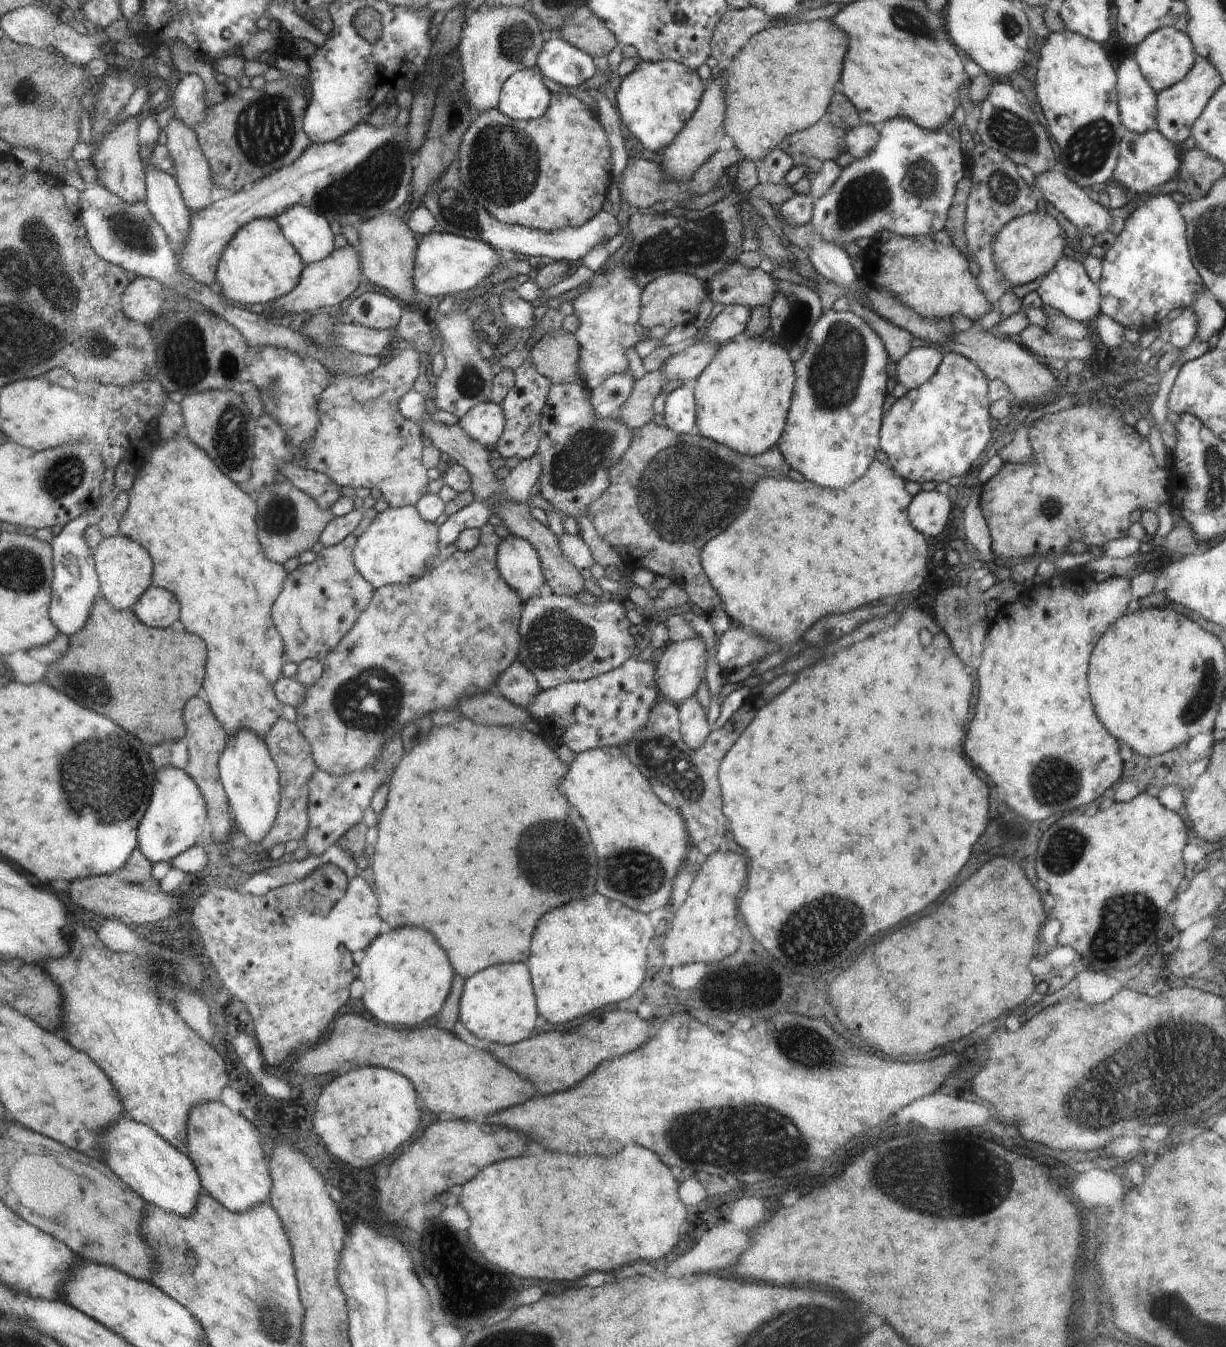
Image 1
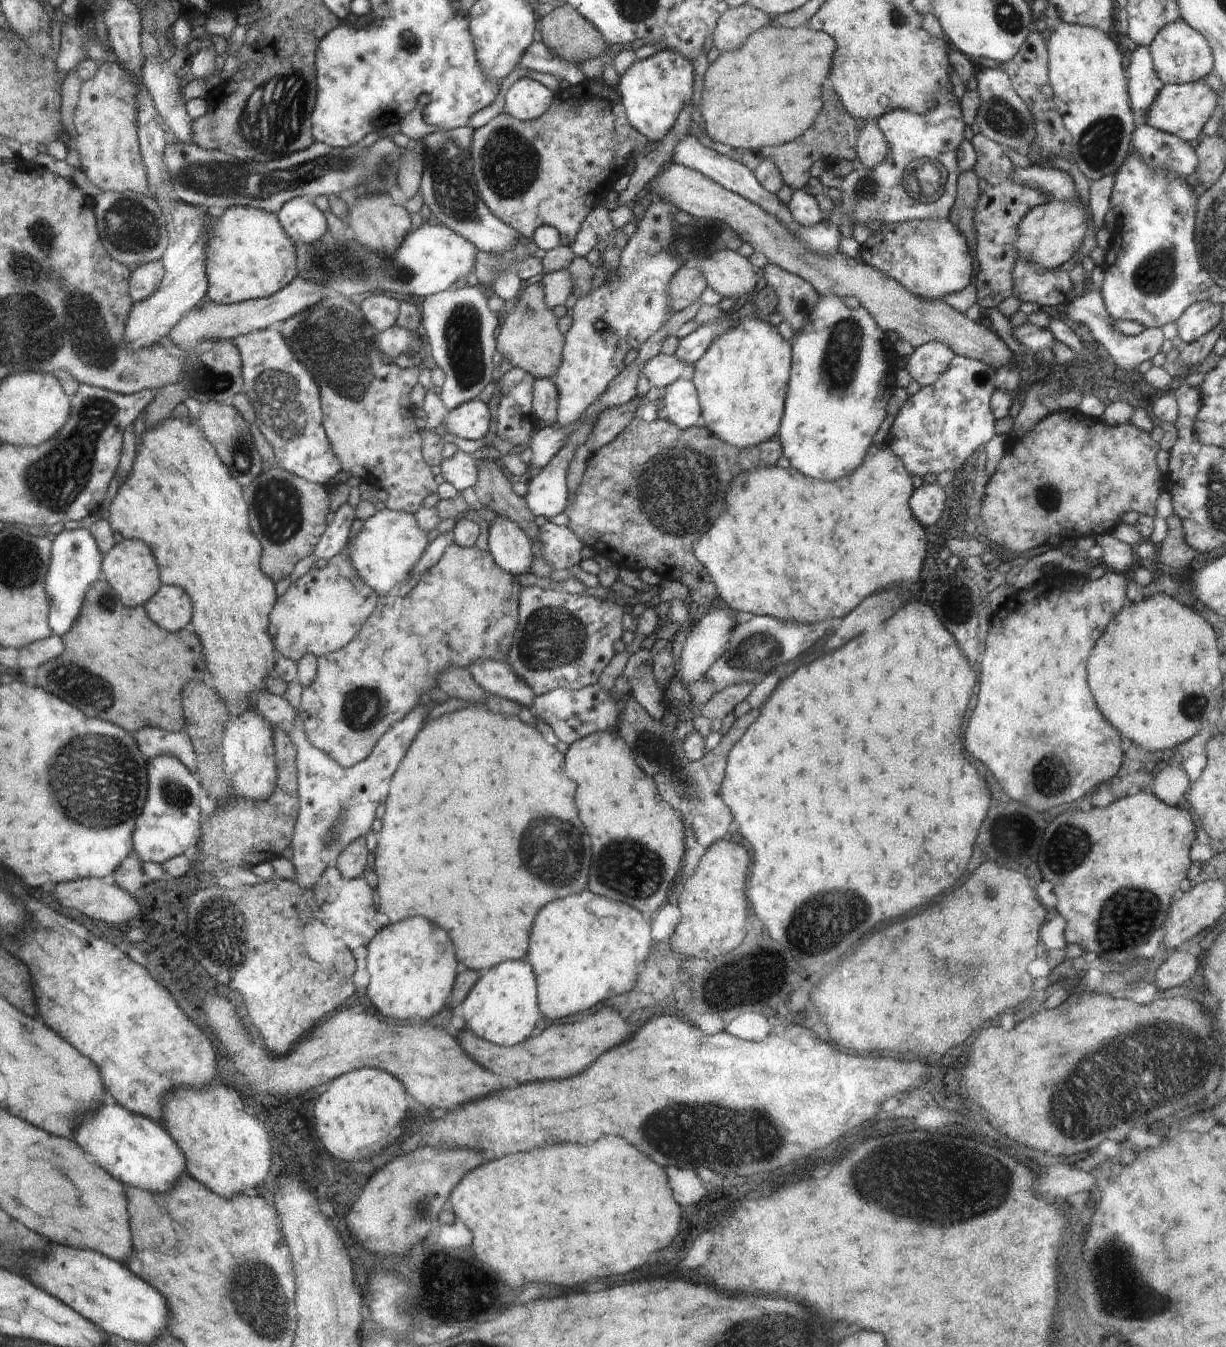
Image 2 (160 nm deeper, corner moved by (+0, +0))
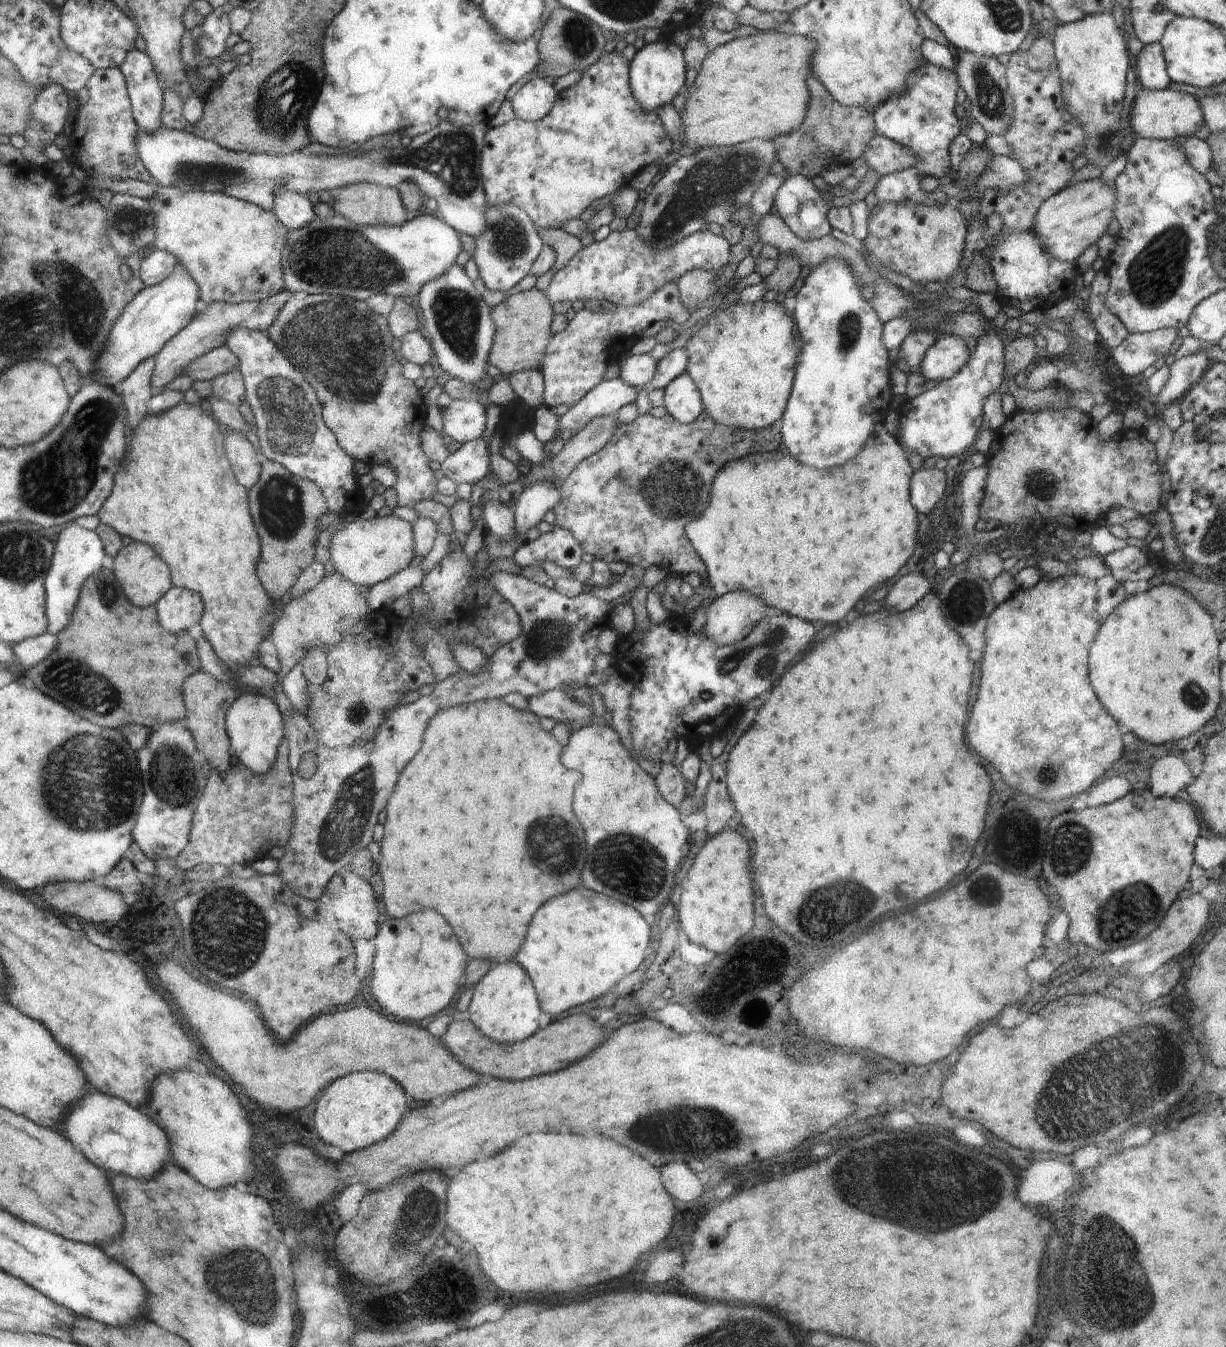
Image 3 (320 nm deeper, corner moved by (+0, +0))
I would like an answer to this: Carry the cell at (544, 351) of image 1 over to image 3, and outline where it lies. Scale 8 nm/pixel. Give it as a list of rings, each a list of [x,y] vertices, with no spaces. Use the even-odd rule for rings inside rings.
[[[533,287],[504,299],[490,309],[490,314],[495,326],[495,335],[488,353],[488,365],[499,368],[501,377],[505,378],[520,371],[539,370],[553,336],[550,324],[554,311],[547,294]]]

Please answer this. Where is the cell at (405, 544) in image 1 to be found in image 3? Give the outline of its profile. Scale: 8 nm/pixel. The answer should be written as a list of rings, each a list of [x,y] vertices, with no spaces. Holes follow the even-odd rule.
[[[393,514],[364,519],[360,515],[344,522],[331,539],[330,554],[335,570],[354,584],[374,587],[404,571],[416,555],[413,525]]]

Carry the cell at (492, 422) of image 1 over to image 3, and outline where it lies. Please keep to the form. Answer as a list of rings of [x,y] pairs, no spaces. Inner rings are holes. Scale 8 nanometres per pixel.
[[[452,399],[443,413],[443,434],[447,440],[469,443],[484,432],[484,408],[478,401]]]

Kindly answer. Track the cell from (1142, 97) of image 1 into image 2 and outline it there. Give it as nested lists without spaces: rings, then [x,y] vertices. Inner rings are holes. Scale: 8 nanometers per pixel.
[[[1149,47],[1134,50],[1126,72],[1131,109],[1136,118],[1141,120],[1165,85],[1156,74]]]

